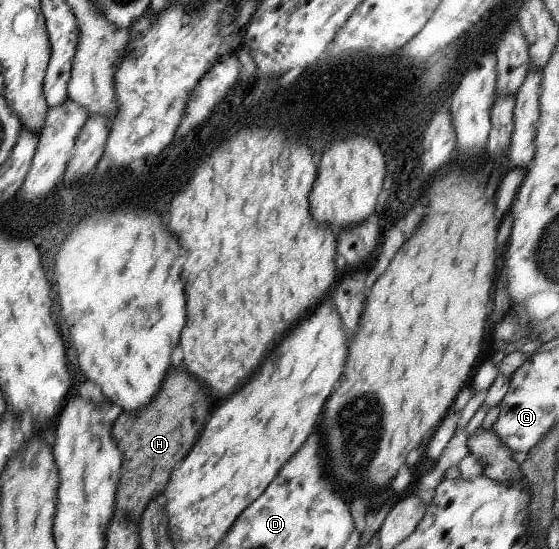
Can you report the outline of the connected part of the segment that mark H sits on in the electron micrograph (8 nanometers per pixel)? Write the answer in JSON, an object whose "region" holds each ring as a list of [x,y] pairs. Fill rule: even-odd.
{"region":[[[168,369],[153,398],[139,410],[120,411],[113,421],[111,436],[122,454],[121,482],[115,495],[114,514],[126,513],[126,519],[138,519],[144,505],[165,488],[174,463],[190,451],[203,429],[210,409],[210,399],[202,385],[186,371]],[[208,401],[208,403],[206,403]],[[124,477],[130,489],[124,491]],[[142,479],[142,481],[140,481]]]}

